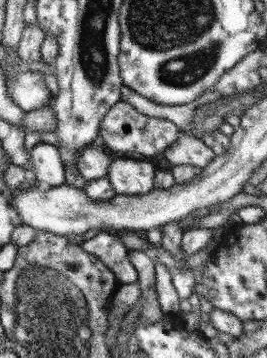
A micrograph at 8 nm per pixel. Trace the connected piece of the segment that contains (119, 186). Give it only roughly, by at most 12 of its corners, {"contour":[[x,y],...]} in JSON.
{"contour":[[116,155],[105,177],[115,195],[154,188],[149,161]]}

